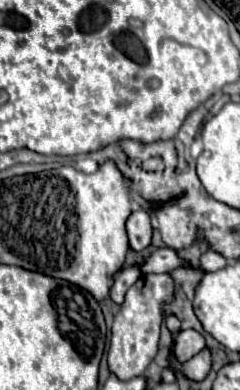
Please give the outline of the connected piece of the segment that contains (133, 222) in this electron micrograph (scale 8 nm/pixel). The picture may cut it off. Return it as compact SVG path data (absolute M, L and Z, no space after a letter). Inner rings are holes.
M136 210L130 214L126 222L130 248L136 252L142 252L150 240L152 240L152 224L150 224L150 212L148 210Z

